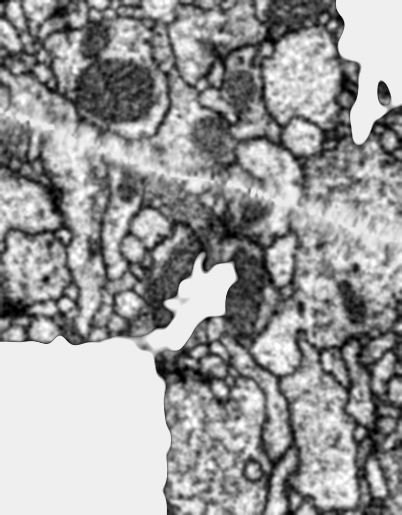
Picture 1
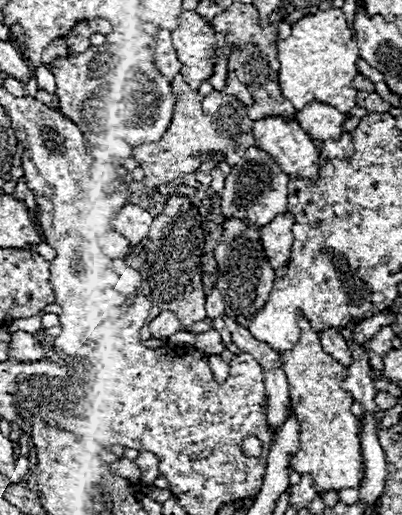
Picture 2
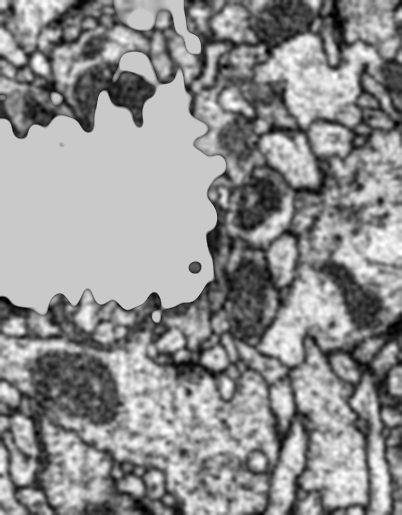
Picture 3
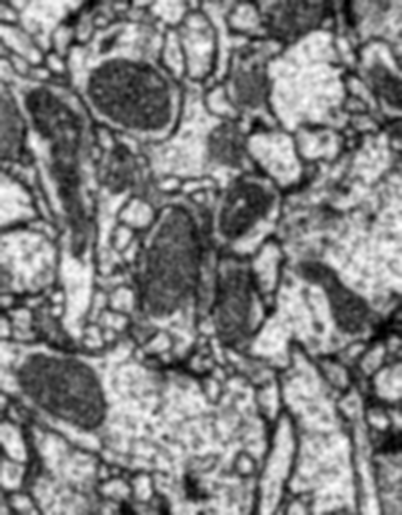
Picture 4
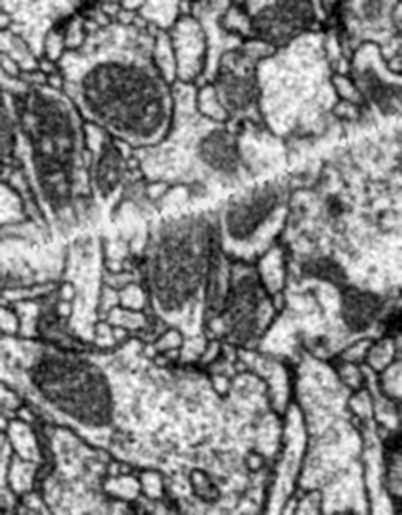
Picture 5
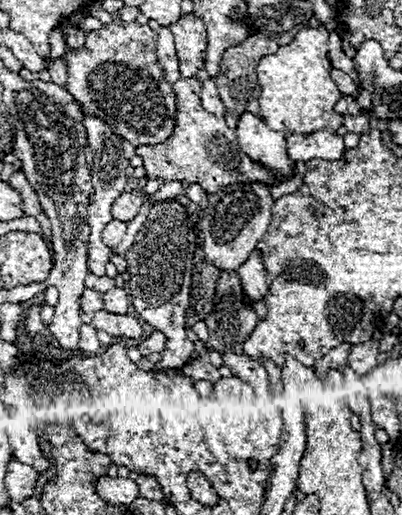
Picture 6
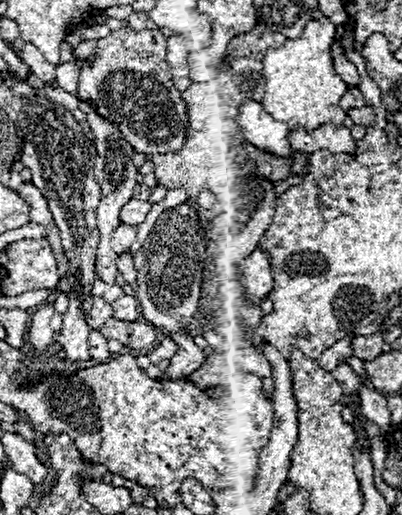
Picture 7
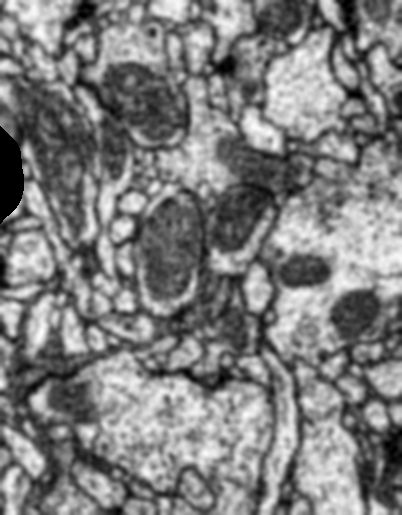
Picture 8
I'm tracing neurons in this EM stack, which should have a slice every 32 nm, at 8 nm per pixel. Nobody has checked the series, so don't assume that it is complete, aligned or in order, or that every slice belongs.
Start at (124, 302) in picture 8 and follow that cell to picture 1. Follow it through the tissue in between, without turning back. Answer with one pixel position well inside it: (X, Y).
(129, 304)

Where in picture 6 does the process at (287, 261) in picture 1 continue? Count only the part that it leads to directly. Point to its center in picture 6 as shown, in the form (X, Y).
(254, 279)

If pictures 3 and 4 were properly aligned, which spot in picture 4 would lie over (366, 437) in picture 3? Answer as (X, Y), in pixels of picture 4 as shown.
(353, 440)

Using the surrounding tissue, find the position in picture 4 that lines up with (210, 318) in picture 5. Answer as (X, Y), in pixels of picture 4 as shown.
(201, 321)

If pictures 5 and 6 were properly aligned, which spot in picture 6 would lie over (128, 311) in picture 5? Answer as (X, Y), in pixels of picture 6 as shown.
(112, 314)

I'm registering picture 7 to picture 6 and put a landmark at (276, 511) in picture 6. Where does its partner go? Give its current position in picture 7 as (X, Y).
(267, 504)

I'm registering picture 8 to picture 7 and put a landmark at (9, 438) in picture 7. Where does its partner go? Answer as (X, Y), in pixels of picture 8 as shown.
(8, 430)

